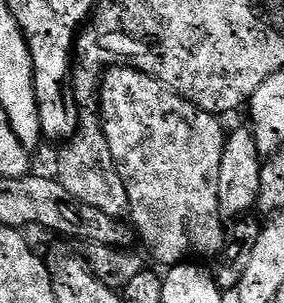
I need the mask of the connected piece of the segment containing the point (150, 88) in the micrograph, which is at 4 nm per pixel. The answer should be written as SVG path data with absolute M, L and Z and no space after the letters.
M118 65L116 67L110 67L108 70L102 74L100 80L99 80L99 119L100 122L103 124L103 143L105 146L105 143L109 148L107 148L107 154L110 159L113 160L114 168L117 172L117 176L123 181L123 185L127 189L127 197L129 198L129 209L127 212L128 218L133 218L132 226L135 228L137 226L137 231L139 234L141 234L141 239L143 242L145 242L145 247L147 250L150 251L151 254L153 254L153 259L157 263L162 263L162 268L168 269L171 267L176 267L186 261L205 261L201 259L209 259L212 260L214 257L217 257L220 255L221 251L225 247L225 234L226 234L226 224L223 222L221 215L220 215L220 209L219 209L219 171L220 171L220 161L223 160L223 151L224 151L224 145L225 140L227 136L226 129L224 130L221 128L222 120L218 118L218 116L212 115L211 113L207 113L203 109L199 109L194 105L191 101L187 101L182 97L181 95L177 95L174 93L173 90L171 90L170 87L165 87L162 83L159 82L158 79L155 77L151 77L147 73L143 73L142 71L136 71L134 67L127 67L124 65Z

